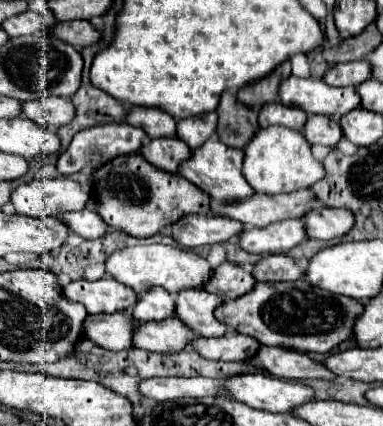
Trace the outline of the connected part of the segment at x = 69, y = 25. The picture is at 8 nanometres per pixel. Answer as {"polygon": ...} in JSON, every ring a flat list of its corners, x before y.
{"polygon":[[70,20,70,22,60,22,52,30,60,40,72,44,76,50,82,50,86,46,98,44,100,42,100,32,88,22,88,20]]}

